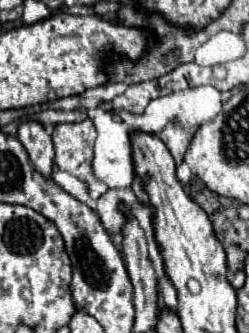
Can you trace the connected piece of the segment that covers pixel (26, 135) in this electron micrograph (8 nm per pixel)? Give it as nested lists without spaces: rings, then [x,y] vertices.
[[[38,120],[22,122],[18,128],[18,140],[26,148],[30,162],[34,162],[34,168],[46,178],[50,178],[54,148],[52,148],[52,138],[42,126],[42,122]]]

